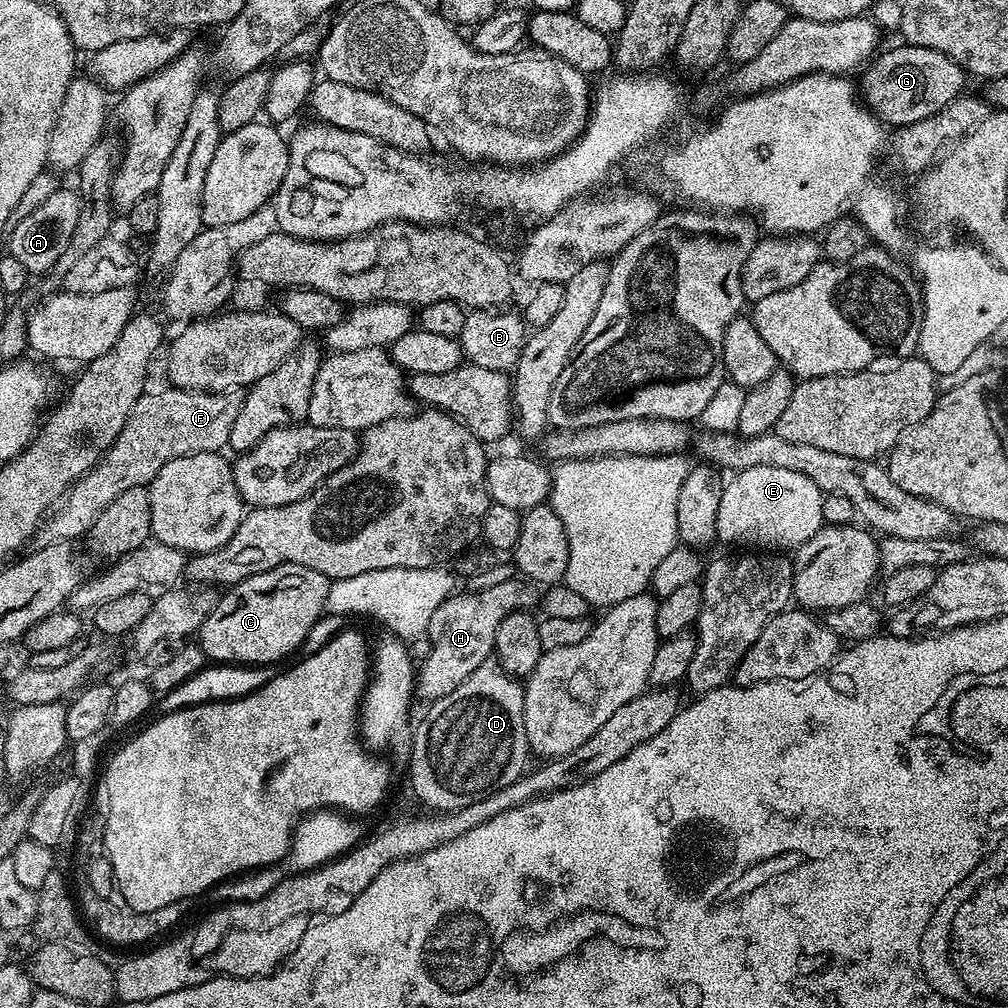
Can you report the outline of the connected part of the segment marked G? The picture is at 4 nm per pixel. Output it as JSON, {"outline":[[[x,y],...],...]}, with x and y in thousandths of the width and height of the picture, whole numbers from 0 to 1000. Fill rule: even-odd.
{"outline":[[[898,43],[896,47],[885,48],[882,52],[874,51],[856,68],[857,76],[851,79],[851,91],[861,110],[874,123],[886,128],[915,121],[915,117],[929,113],[931,109],[935,109],[935,105],[946,101],[957,90],[956,68],[938,54],[902,43]]]}

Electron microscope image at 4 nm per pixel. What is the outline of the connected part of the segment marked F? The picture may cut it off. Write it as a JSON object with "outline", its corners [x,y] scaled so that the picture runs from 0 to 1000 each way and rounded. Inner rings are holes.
{"outline":[[[164,385],[164,389],[156,393],[144,391],[133,399],[133,407],[129,407],[125,423],[109,446],[67,485],[62,499],[37,527],[34,533],[36,544],[75,538],[78,532],[79,535],[86,533],[93,518],[97,518],[97,510],[101,510],[117,490],[150,480],[165,458],[185,450],[218,448],[225,441],[228,423],[238,406],[240,393],[237,388],[185,389],[182,385]]]}

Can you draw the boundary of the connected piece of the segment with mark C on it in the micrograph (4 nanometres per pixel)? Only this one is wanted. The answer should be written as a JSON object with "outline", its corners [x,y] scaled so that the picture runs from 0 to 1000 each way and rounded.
{"outline":[[[281,560],[276,562],[272,565],[264,565],[260,569],[252,569],[248,573],[244,573],[240,577],[229,580],[225,584],[226,587],[215,594],[212,605],[208,605],[208,609],[204,613],[204,617],[200,617],[198,626],[196,628],[196,638],[198,644],[202,646],[203,652],[207,656],[217,657],[219,659],[229,659],[229,660],[273,660],[276,655],[280,654],[281,651],[286,651],[306,630],[310,627],[310,622],[317,615],[317,610],[322,610],[323,607],[323,593],[325,592],[325,580],[327,576],[323,569],[315,569],[315,565],[308,565],[308,562],[292,562],[291,560]]]}

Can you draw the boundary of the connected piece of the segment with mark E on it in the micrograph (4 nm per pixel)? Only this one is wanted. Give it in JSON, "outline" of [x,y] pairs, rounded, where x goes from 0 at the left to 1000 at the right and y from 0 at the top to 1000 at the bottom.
{"outline":[[[746,462],[719,479],[712,502],[711,535],[750,546],[788,546],[816,523],[817,489],[804,474],[772,462]]]}

